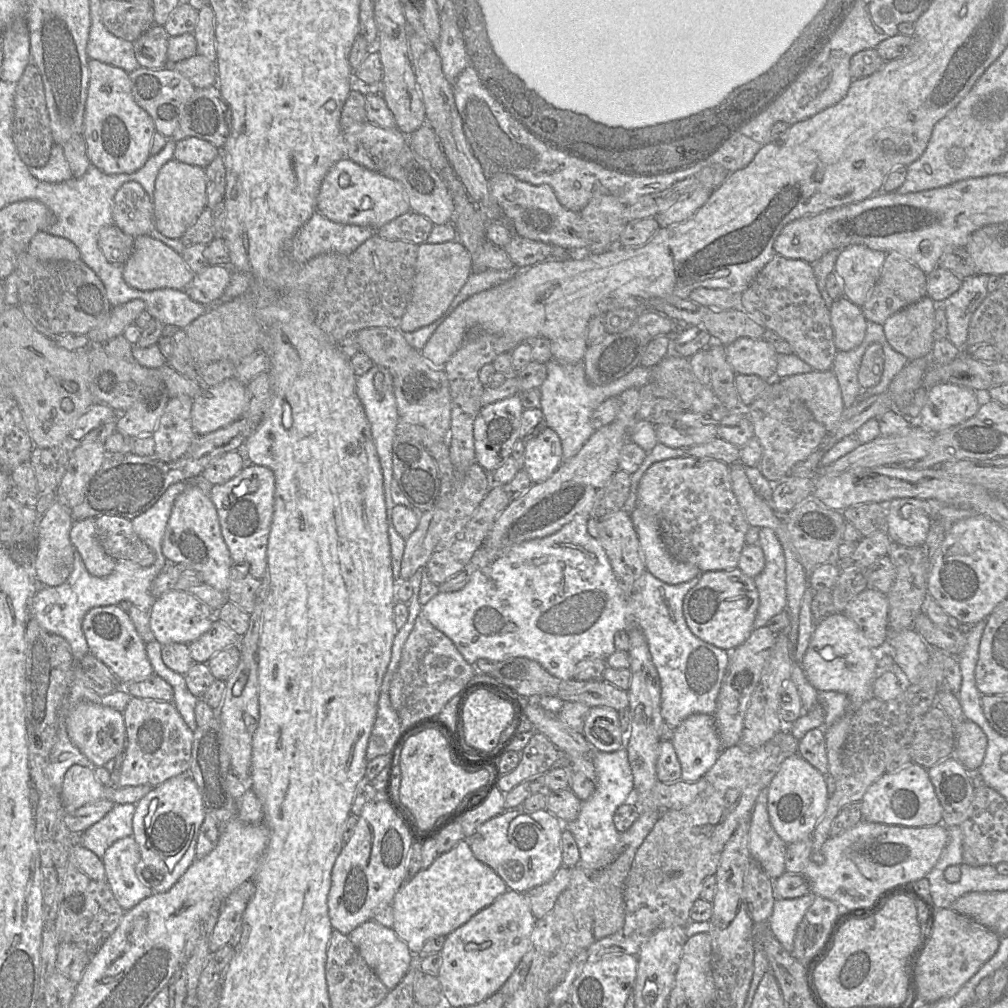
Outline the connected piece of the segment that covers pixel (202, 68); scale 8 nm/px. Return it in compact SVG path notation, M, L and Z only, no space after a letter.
M195 54L194 56L168 63L167 68L174 69L190 80L195 88L206 88L217 85L217 65L206 57Z

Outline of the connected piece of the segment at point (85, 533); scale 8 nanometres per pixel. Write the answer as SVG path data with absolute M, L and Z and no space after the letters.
M86 518L73 522L69 535L87 571L95 577L106 577L113 572L116 561L100 544L96 535L95 520Z

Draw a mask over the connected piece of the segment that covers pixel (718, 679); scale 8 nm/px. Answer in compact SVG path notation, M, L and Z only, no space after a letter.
M577 516L574 520L564 525L558 532L540 539L526 541L517 545L505 548L491 548L484 544L474 553L465 571L468 573L468 582L459 591L439 592L425 605L422 606L421 614L439 631L445 634L456 646L464 659L471 665L479 659L487 659L491 662L505 661L510 658L524 657L538 662L551 675L570 680L574 678L576 664L588 657L607 659L616 651L614 635L617 631L628 630L630 626L638 626L647 641L652 661L657 669L661 686L661 714L664 721L672 728L676 728L688 716L694 713L714 714L717 697L721 683L726 673L730 652L702 641L689 629L684 614L683 601L687 592L699 581L699 575L695 578L677 585L670 585L657 579L650 572L645 570L634 583L633 591L627 595L619 585L614 574L607 554L598 539L592 537L587 528L591 516Z

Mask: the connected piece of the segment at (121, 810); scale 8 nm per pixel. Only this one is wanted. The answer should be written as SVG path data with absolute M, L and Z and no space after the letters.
M116 804L101 820L81 834L81 845L95 853L101 860L105 851L117 840L133 835L133 816L136 804Z

